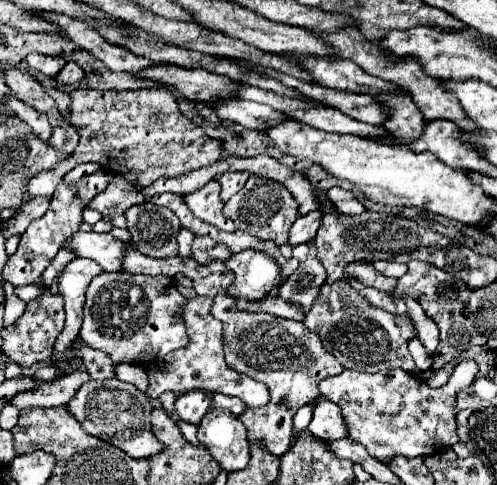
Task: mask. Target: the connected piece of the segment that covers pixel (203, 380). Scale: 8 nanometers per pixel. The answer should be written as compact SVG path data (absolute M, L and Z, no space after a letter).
M193 297L187 299L179 311L181 321L187 327L189 335L189 347L173 351L165 355L163 359L155 359L147 367L149 375L149 387L147 387L147 397L157 399L165 391L173 391L175 395L183 395L187 391L217 391L229 397L239 397L247 407L261 407L269 403L269 391L263 383L253 381L247 375L241 375L237 371L231 371L223 359L223 323L215 317L211 317L211 297Z

